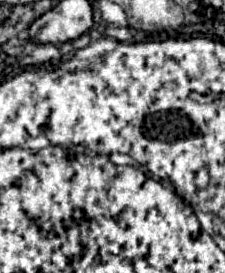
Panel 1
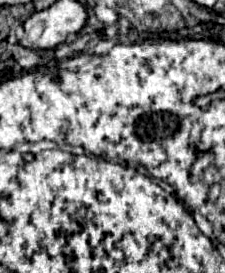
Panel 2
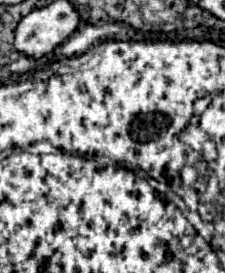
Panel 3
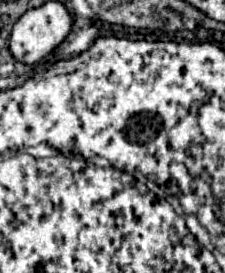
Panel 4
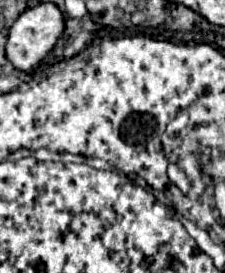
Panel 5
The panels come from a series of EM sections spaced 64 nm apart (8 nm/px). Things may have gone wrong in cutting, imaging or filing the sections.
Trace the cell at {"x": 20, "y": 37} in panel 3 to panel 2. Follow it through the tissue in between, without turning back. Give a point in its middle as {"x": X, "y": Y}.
{"x": 46, "y": 30}

